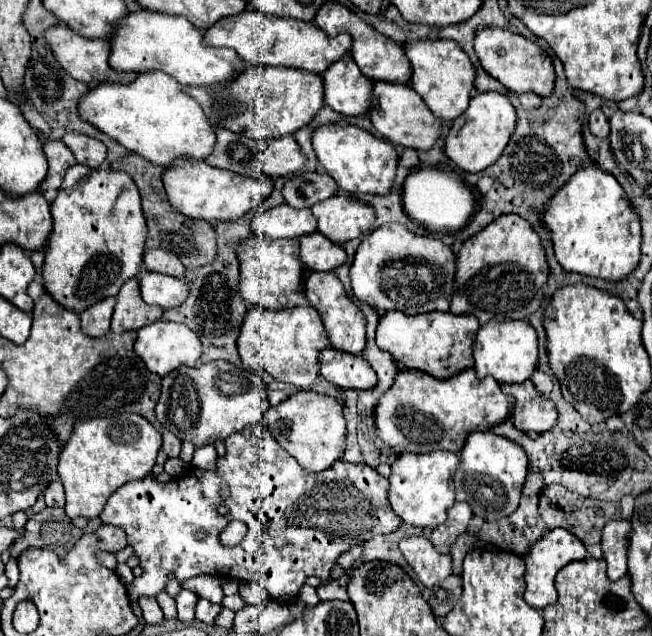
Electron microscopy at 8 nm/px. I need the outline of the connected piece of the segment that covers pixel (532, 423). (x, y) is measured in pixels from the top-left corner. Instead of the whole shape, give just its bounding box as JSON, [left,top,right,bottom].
[501,381,557,433]

